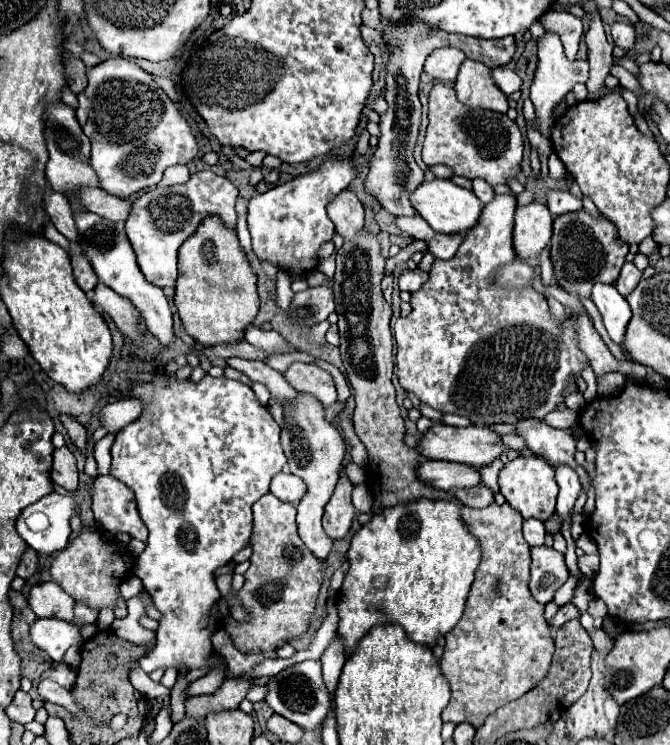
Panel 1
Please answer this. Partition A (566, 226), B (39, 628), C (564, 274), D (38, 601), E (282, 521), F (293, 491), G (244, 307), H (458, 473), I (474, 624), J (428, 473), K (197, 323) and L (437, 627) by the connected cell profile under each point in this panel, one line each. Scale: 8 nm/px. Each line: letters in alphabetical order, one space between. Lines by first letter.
A C
B
D
E
F
G K
H J
I
L

